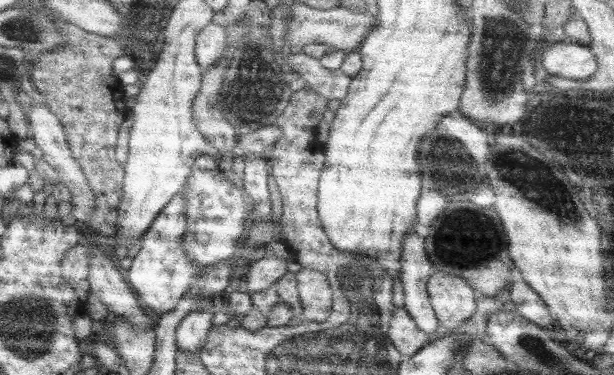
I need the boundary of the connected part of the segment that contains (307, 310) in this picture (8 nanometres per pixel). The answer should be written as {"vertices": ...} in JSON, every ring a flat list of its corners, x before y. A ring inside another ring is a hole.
{"vertices":[[301,268,295,273,305,323,320,325,330,316,333,294,327,277,315,269]]}

